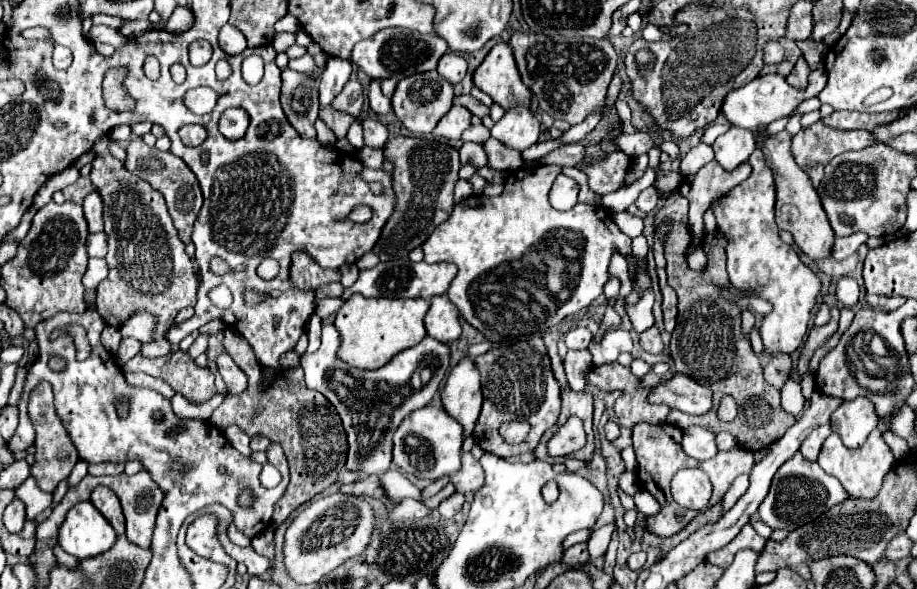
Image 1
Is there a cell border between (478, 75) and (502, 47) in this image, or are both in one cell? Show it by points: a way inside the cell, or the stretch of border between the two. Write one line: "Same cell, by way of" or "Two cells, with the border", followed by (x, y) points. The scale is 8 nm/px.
Same cell, by way of (482, 78), (504, 62)

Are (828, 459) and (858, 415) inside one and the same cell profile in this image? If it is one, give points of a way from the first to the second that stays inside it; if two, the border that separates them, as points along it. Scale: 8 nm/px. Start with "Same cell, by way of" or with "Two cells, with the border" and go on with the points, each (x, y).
Two cells, with the border (832, 432), (836, 432), (841, 437), (843, 444), (847, 448), (857, 449), (865, 443), (869, 434), (876, 427), (879, 427)

